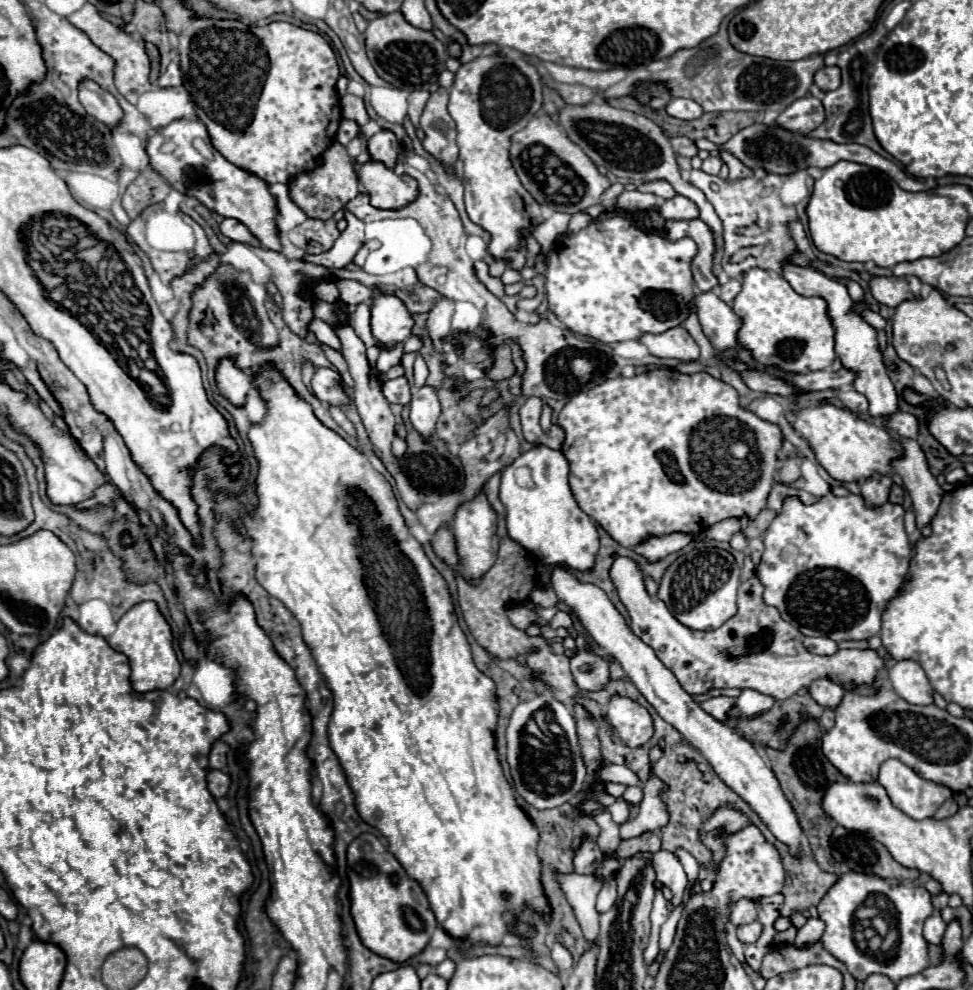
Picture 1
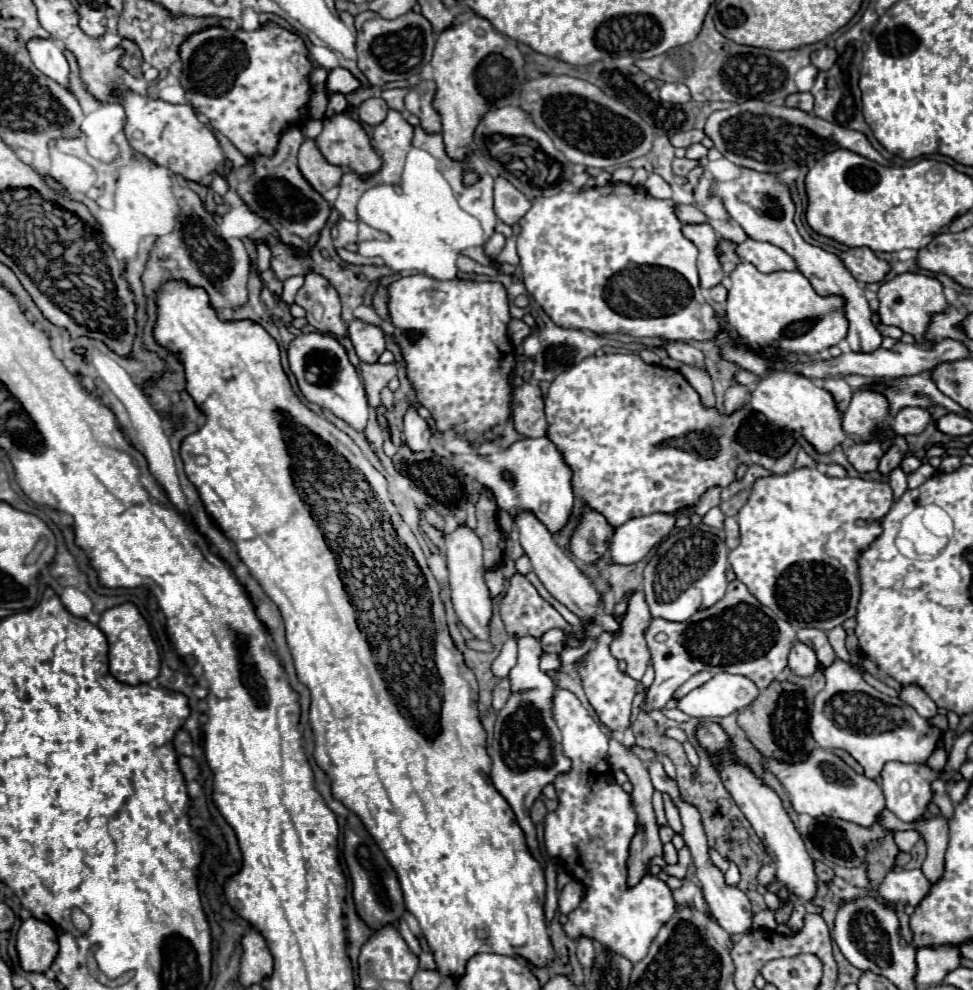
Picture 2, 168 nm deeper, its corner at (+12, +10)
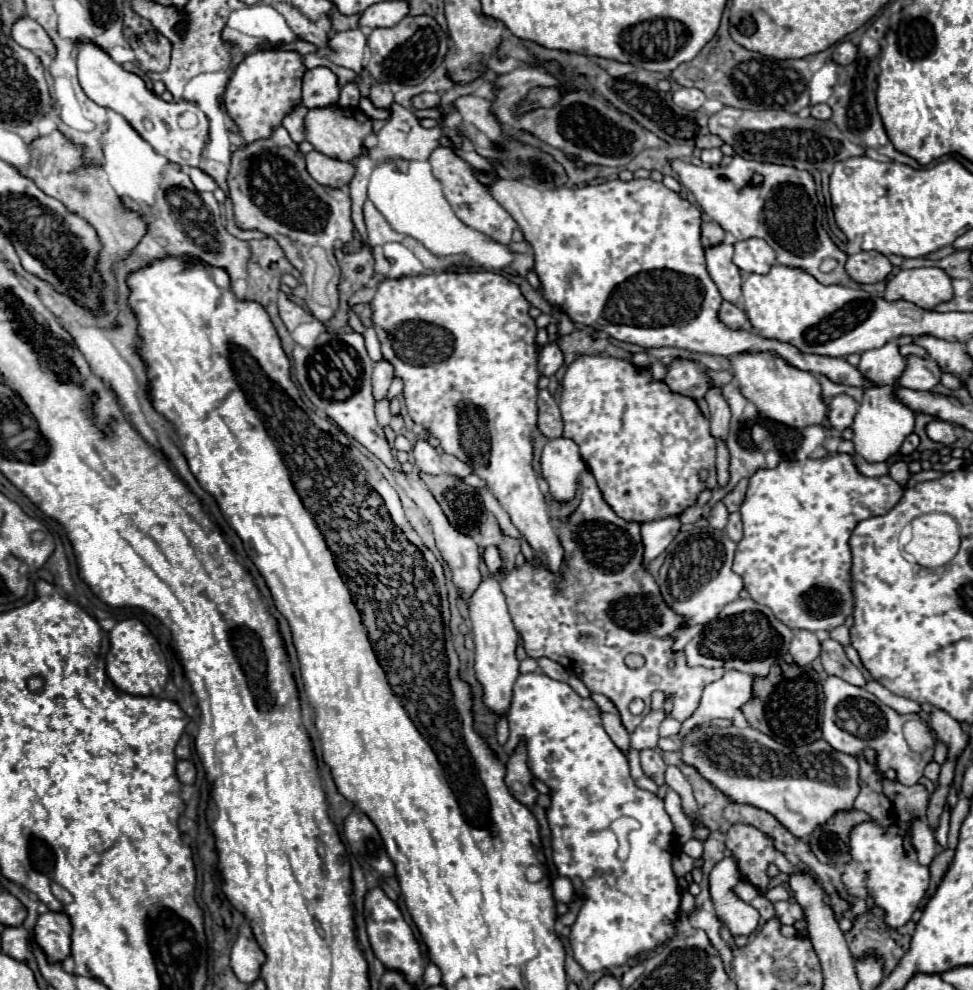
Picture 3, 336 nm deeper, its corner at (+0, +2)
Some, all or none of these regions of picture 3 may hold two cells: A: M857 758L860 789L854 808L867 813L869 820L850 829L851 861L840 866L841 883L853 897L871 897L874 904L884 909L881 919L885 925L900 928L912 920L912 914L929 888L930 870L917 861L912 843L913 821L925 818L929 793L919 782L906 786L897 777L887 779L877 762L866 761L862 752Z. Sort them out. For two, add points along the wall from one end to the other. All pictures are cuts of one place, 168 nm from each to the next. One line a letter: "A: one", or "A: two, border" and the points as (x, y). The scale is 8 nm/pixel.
A: one

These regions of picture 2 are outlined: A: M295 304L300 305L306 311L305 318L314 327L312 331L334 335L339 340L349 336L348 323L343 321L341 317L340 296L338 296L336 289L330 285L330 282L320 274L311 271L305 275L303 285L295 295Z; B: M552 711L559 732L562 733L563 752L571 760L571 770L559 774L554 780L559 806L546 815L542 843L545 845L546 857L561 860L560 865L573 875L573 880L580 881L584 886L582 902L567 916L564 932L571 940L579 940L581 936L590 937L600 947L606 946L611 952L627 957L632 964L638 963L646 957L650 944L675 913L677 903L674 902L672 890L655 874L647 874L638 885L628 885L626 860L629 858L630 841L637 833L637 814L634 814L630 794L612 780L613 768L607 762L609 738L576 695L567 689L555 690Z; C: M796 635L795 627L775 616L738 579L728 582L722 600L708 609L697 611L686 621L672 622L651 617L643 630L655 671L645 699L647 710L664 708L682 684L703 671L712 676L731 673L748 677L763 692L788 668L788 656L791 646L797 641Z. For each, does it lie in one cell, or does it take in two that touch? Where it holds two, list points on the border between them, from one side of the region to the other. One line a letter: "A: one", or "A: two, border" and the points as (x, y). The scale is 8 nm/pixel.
A: one
B: one
C: one

